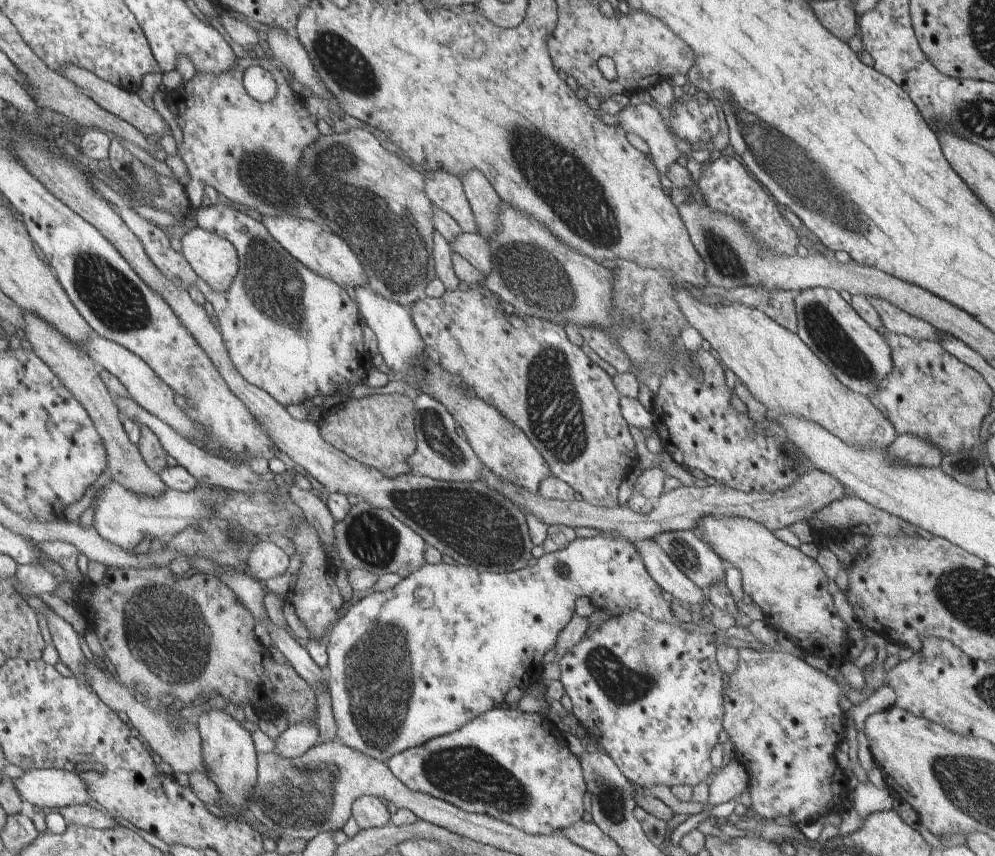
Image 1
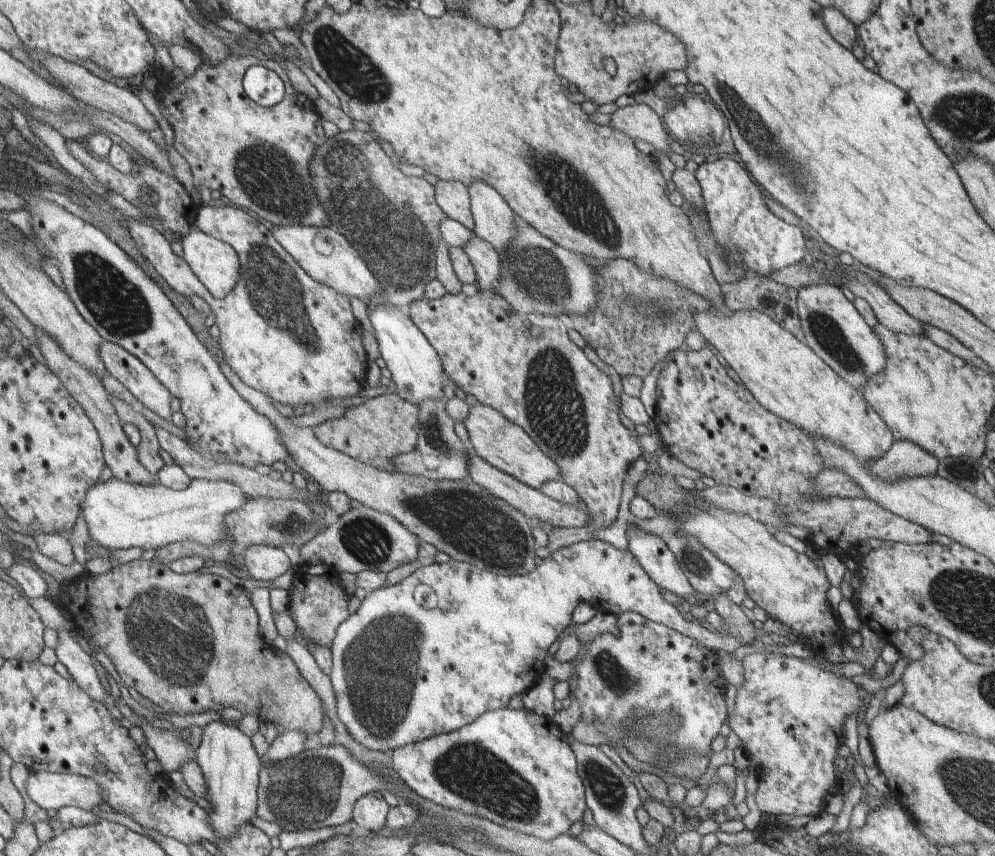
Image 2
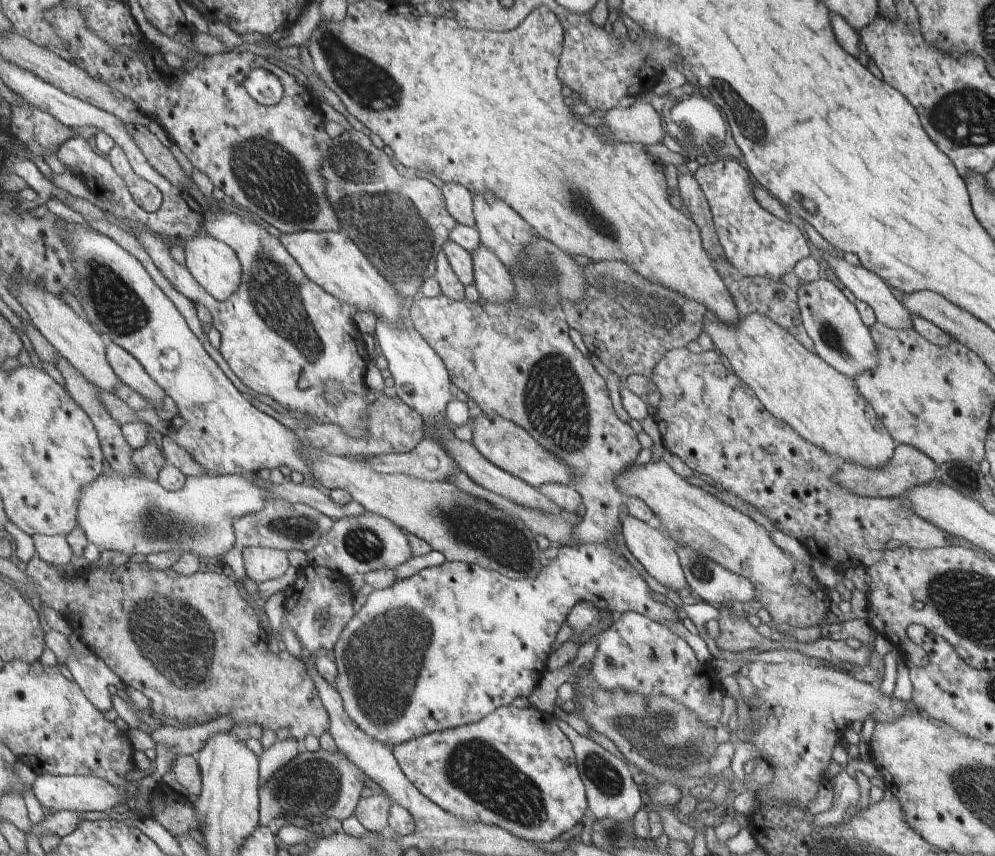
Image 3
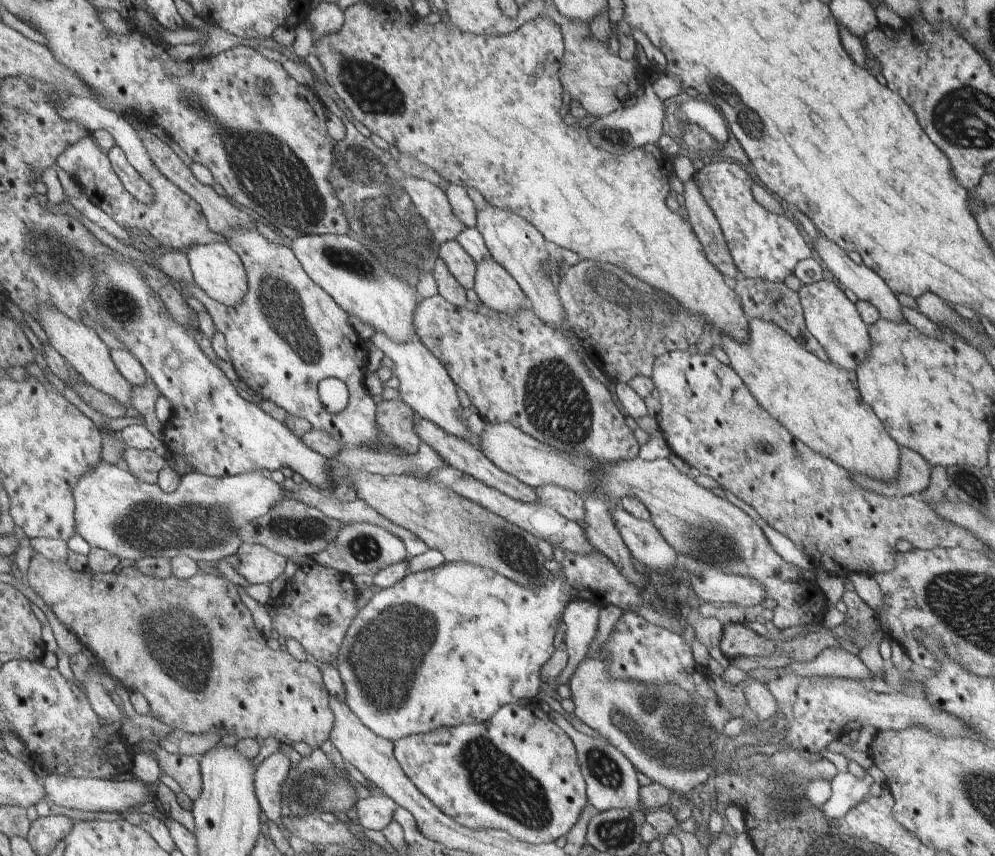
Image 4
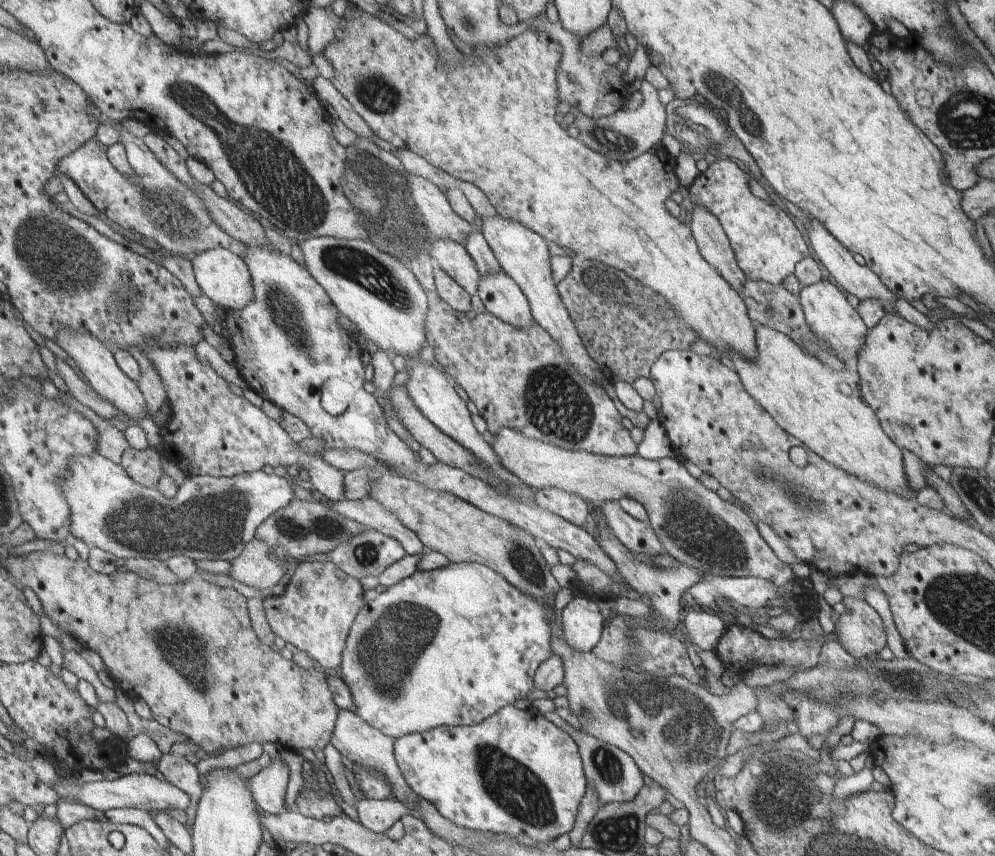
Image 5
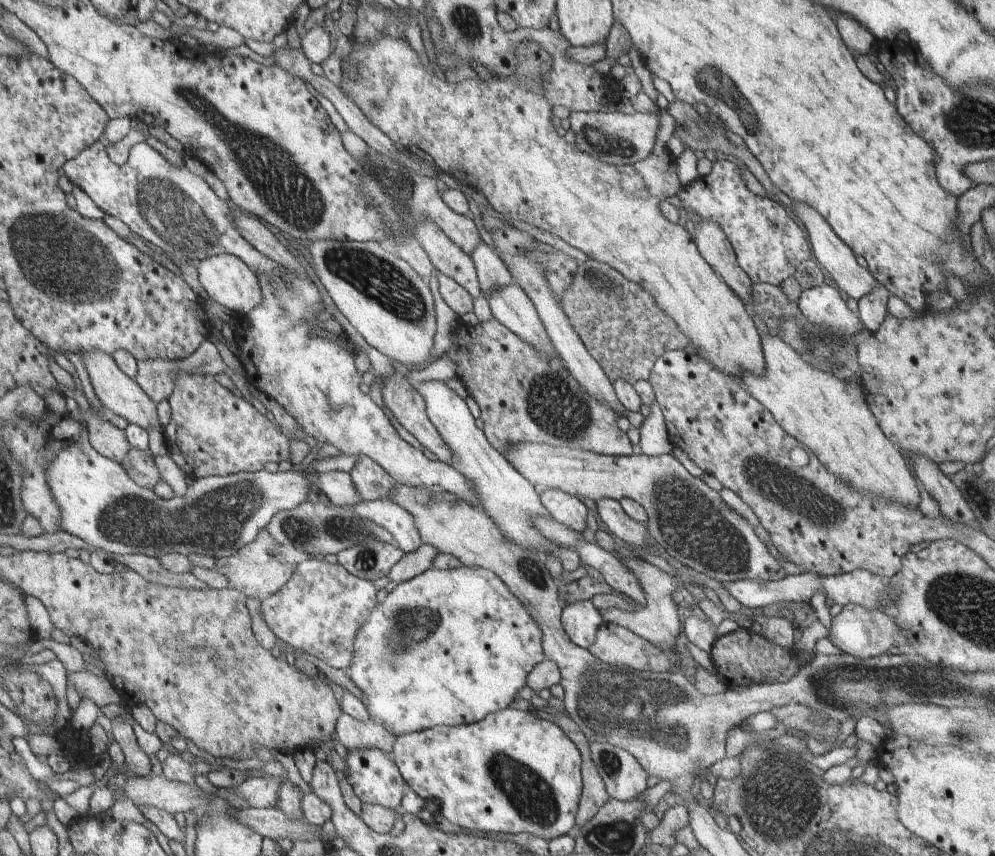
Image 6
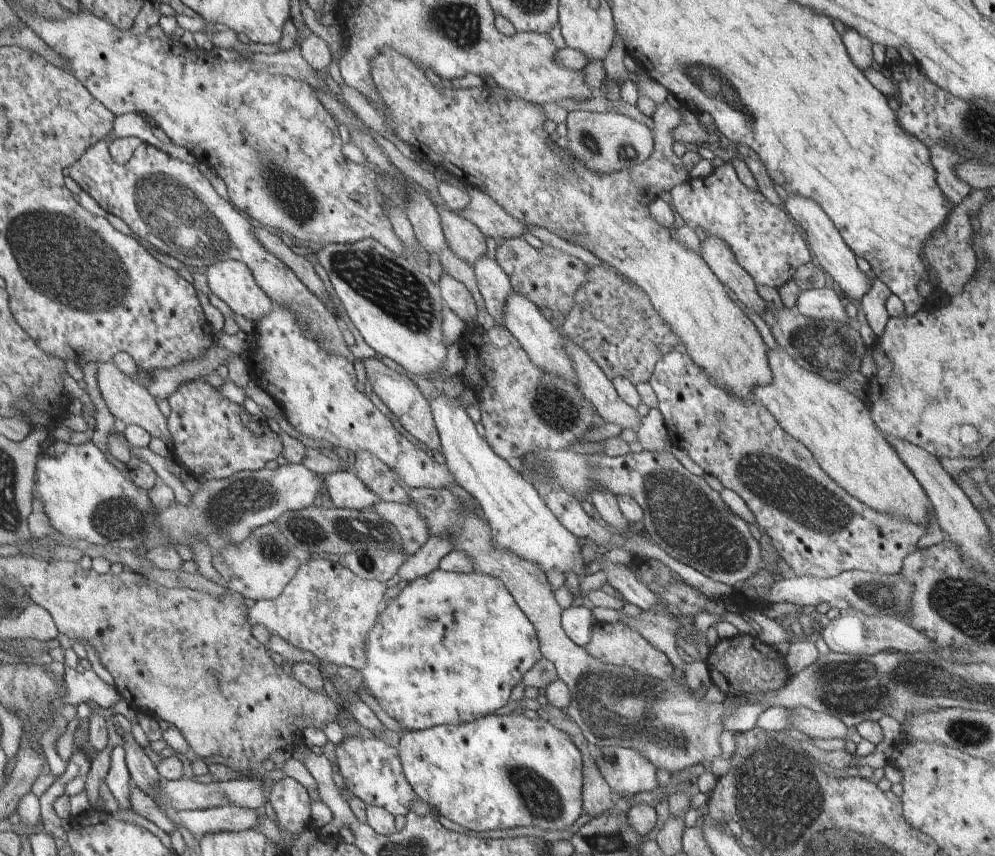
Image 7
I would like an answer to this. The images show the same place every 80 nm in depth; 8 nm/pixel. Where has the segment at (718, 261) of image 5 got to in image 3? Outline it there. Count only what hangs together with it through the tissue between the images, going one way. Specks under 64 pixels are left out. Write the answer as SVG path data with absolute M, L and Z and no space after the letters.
M689 173L679 174L678 190L684 206L690 212L690 218L699 228L701 243L707 250L711 260L713 262L718 262L718 259L726 260L708 201L698 181Z

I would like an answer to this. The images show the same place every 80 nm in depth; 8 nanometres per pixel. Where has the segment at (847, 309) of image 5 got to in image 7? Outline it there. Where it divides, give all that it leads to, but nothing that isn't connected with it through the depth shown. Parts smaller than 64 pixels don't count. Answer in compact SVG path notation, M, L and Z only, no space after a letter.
M825 286L821 289L801 291L796 304L796 312L808 318L818 319L829 325L834 321L856 325L855 321L847 316L844 308L840 296L832 288Z

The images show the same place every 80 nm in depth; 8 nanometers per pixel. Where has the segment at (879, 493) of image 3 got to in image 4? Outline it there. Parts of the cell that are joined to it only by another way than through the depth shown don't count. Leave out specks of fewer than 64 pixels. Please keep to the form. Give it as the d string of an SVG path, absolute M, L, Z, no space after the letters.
M901 447L900 449L899 475L895 481L885 483L862 477L860 474L852 474L852 478L861 484L861 487L886 496L918 495L928 488L930 484L931 464L912 449Z

